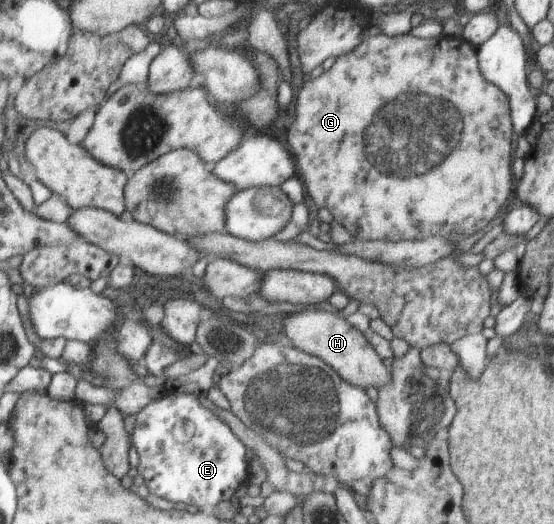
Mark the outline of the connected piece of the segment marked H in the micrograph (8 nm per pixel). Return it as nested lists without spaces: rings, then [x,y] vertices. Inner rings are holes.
[[[302,310],[296,314],[287,314],[282,320],[282,330],[294,347],[321,358],[344,382],[356,388],[367,390],[374,387],[379,391],[392,380],[392,372],[384,366],[383,359],[364,338],[364,333],[352,328],[342,315],[334,316],[334,312],[328,310]]]

